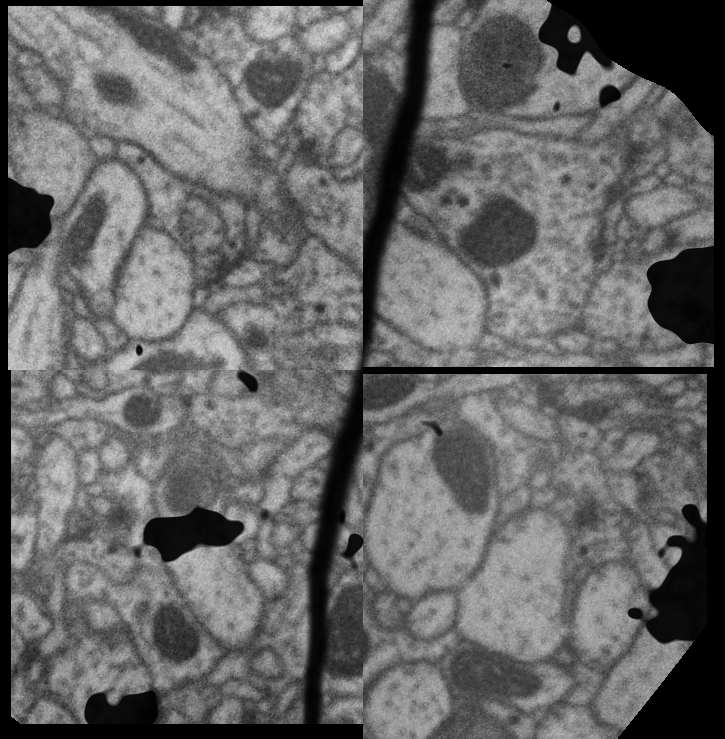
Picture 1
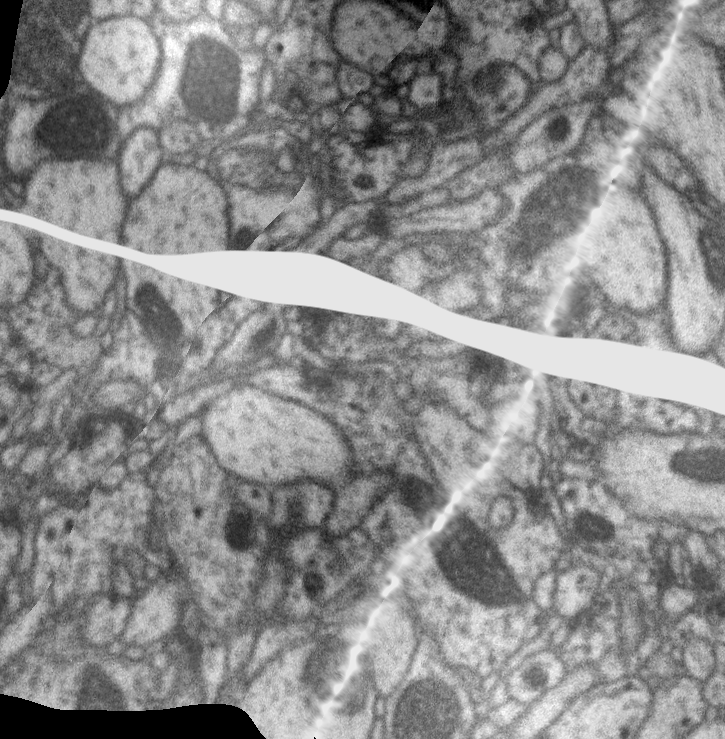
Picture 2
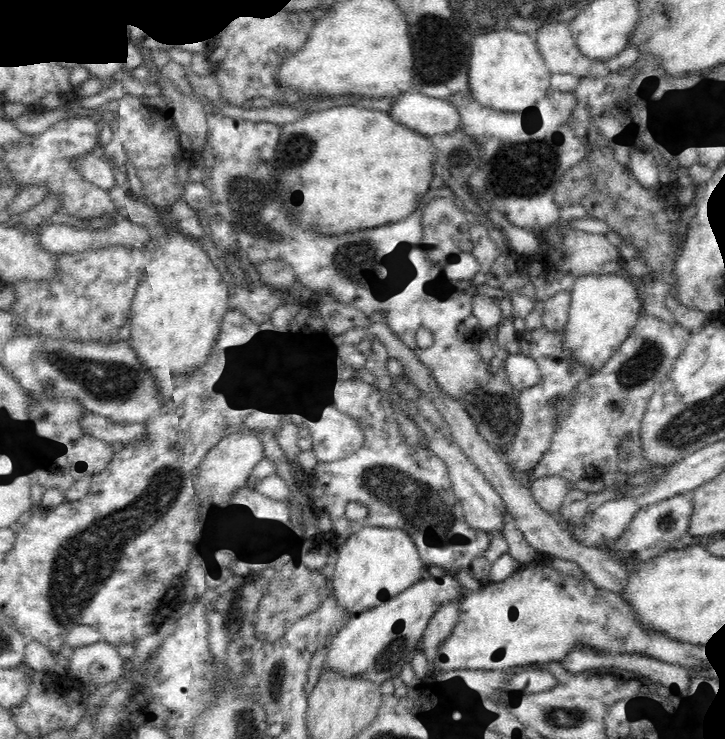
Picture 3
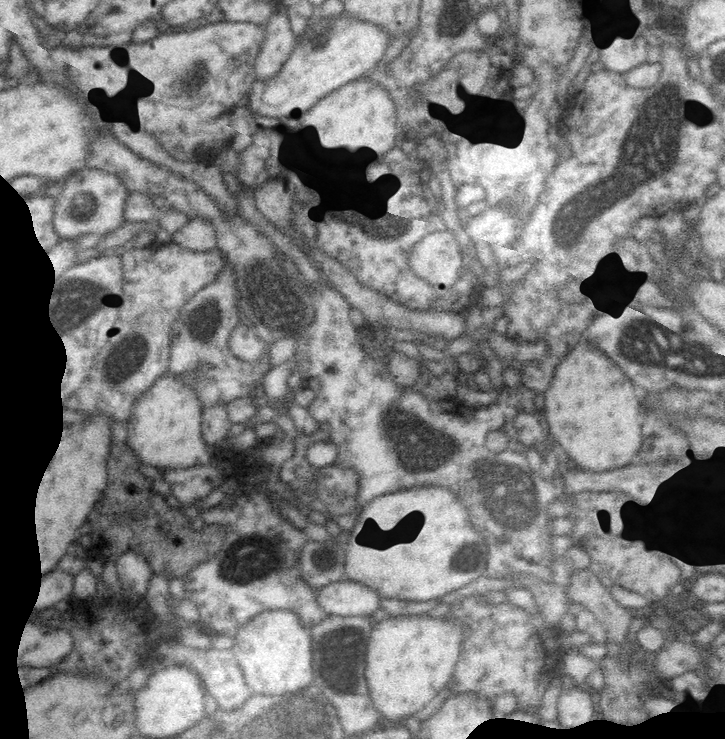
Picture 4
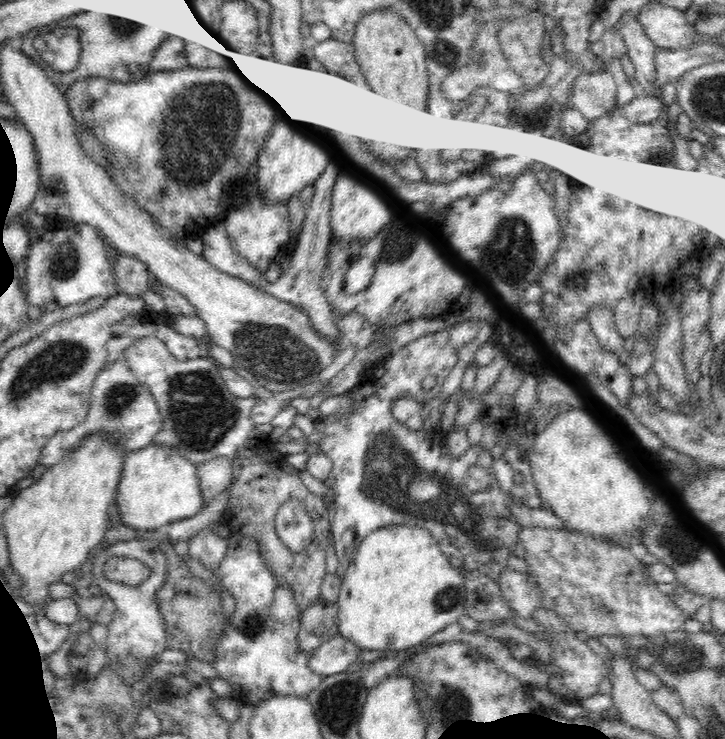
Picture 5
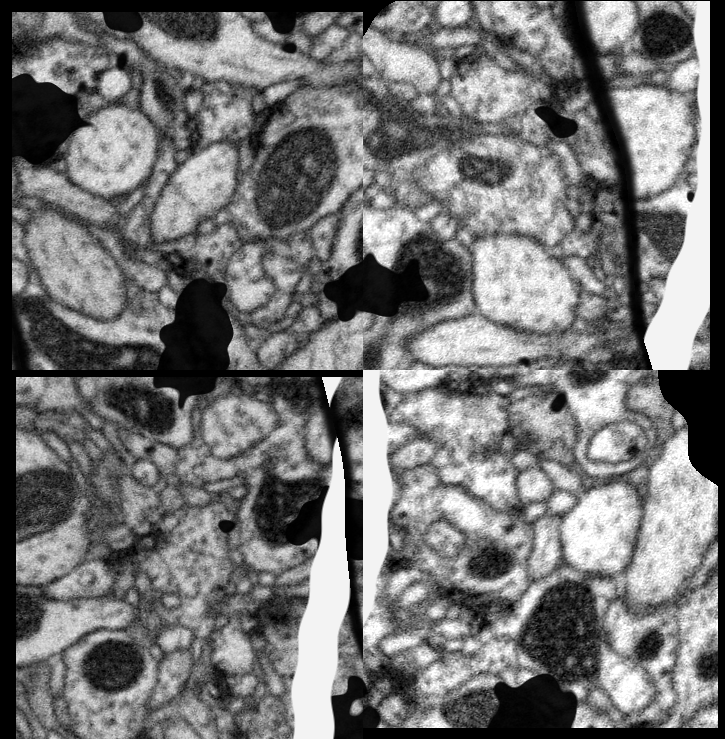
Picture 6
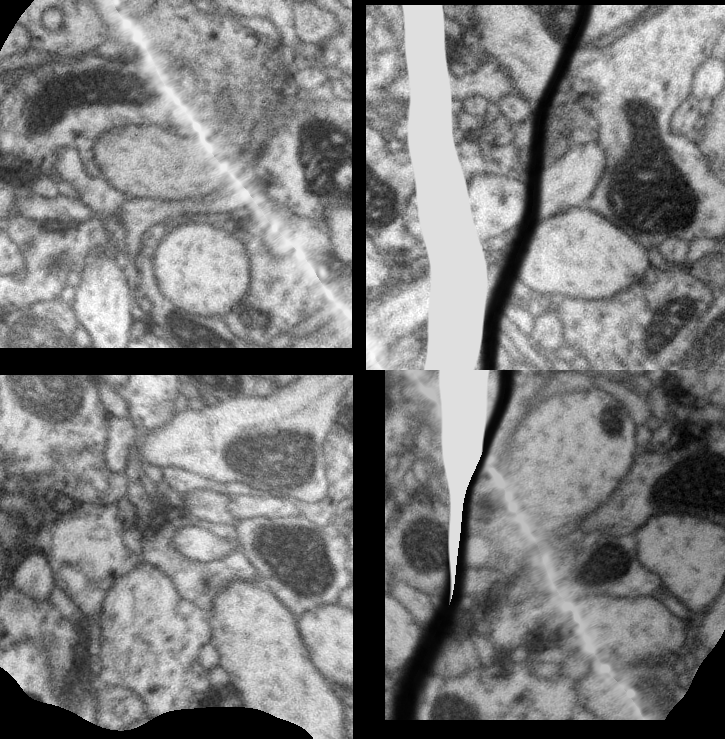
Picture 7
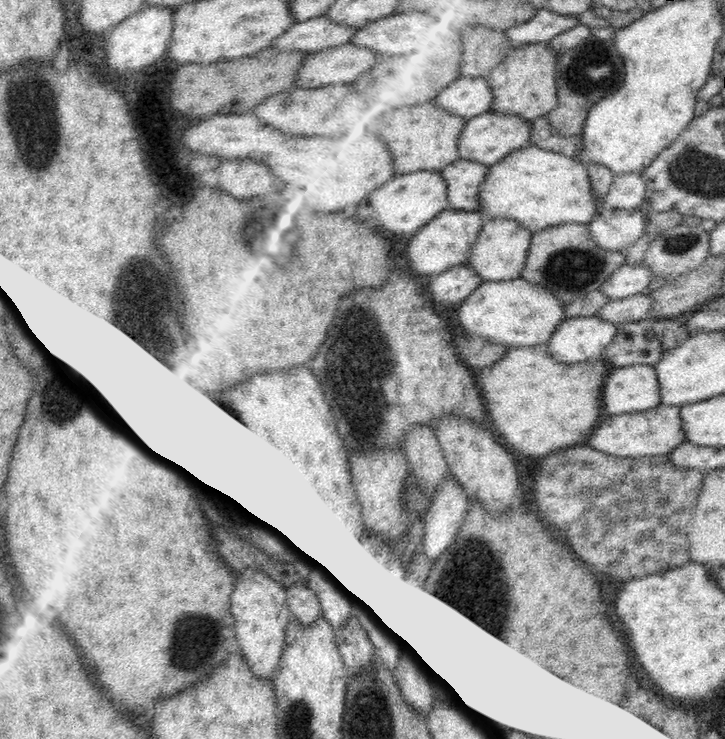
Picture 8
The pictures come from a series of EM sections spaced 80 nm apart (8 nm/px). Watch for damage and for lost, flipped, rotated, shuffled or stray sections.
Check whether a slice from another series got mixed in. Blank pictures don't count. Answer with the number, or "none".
8

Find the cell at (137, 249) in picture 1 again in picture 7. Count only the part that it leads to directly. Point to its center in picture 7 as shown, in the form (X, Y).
(201, 268)

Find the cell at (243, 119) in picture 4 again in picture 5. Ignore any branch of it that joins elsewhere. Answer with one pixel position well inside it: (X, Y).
(259, 234)

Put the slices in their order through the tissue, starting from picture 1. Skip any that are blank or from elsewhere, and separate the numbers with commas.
1, 2, 3, 4, 5, 6, 7

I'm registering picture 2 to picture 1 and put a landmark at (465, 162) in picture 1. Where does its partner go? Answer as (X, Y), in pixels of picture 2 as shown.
(311, 580)

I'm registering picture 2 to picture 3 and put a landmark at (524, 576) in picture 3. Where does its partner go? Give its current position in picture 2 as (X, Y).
(629, 92)

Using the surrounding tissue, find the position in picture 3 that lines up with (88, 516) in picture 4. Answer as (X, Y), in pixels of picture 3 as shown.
(686, 224)

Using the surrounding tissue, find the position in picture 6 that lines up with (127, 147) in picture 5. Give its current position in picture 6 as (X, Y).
(359, 133)

